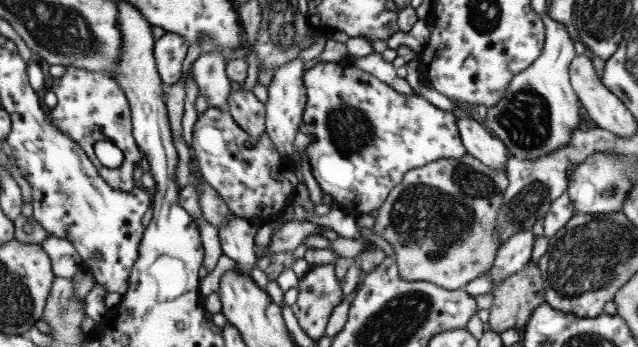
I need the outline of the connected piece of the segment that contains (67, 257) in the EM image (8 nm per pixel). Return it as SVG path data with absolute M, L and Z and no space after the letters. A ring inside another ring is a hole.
M50 235L40 245L50 258L55 276L72 279L80 271L83 260L71 242Z

